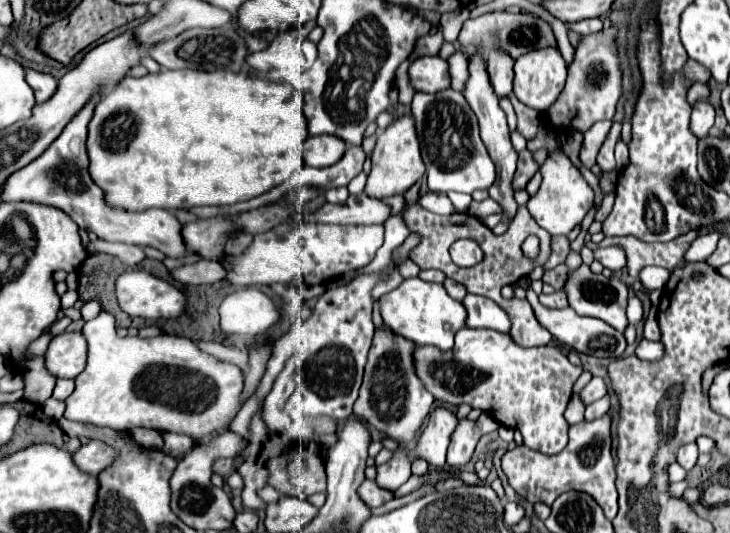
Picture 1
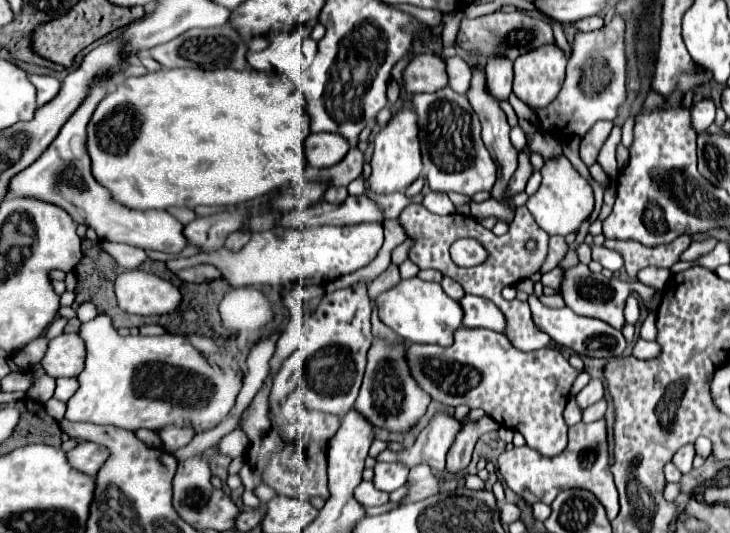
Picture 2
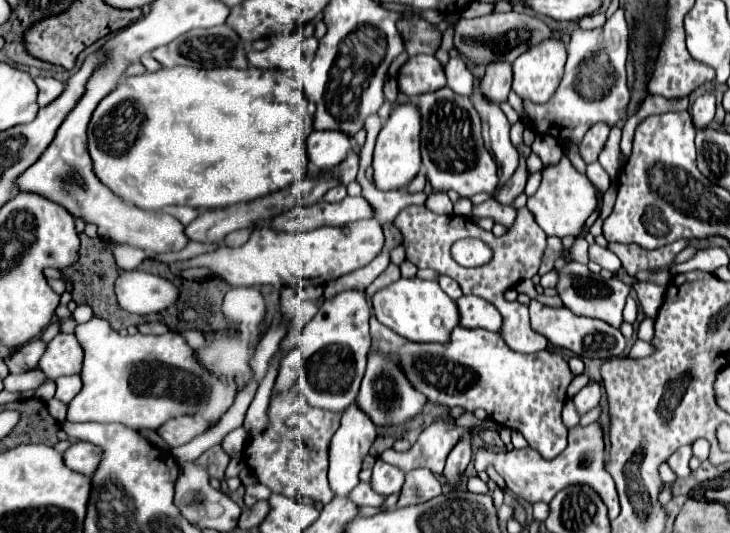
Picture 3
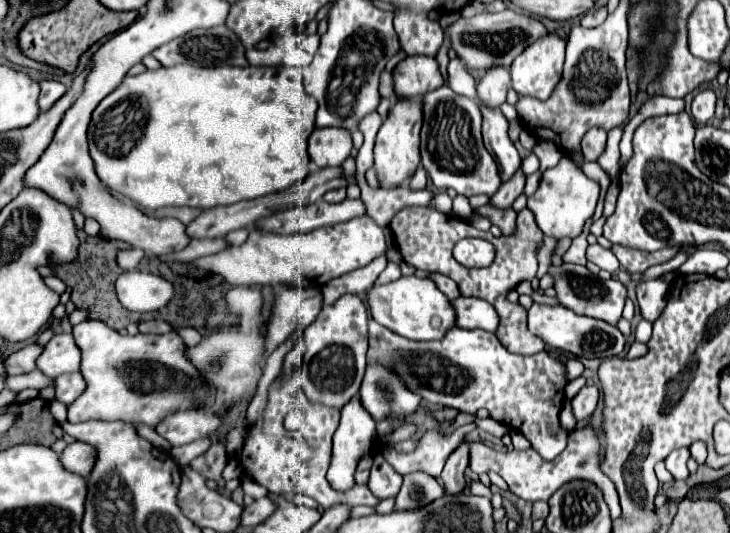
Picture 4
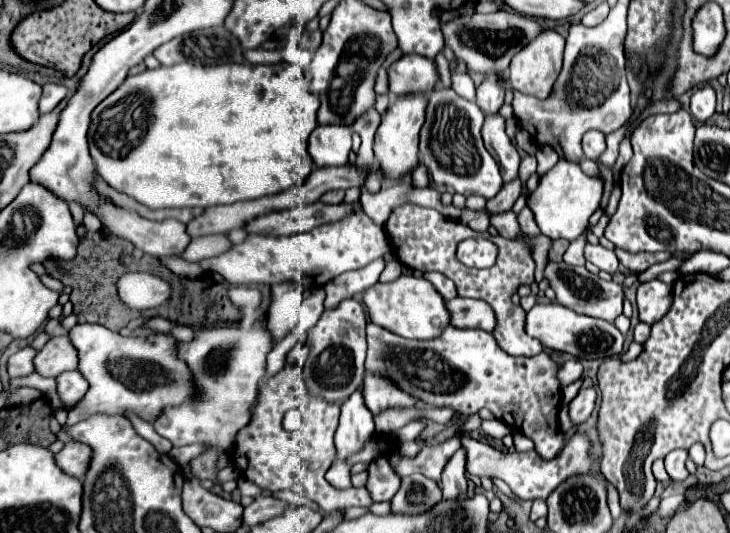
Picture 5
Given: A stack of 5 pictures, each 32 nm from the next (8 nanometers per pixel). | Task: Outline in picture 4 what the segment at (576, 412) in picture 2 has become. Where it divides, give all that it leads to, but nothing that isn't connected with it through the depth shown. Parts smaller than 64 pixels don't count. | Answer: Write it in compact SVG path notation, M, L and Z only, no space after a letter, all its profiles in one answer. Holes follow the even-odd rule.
M566 400L564 402L564 408L562 408L562 412L560 412L560 422L564 424L564 428L570 432L572 428L576 428L576 424L578 424L578 420L576 420L576 416L574 416L574 412L572 412L572 404L570 404L570 400Z

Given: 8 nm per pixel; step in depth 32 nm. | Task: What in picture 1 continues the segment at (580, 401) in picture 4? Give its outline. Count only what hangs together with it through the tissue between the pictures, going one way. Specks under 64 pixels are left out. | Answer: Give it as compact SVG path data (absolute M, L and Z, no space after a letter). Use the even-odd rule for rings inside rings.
M596 376L596 378L592 378L592 380L588 382L588 386L580 392L580 396L582 396L584 404L590 404L590 402L594 402L594 400L600 400L606 392L608 392L608 386L606 386L604 378Z

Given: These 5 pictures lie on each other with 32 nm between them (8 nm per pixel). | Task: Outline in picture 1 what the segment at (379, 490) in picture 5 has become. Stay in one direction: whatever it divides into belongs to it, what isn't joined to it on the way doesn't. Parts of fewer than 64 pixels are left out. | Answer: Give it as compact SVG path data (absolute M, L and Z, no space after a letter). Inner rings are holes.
M388 326L376 328L374 342L364 368L364 382L354 408L356 416L360 416L362 422L366 422L374 430L384 432L386 436L398 442L398 448L394 450L392 460L388 464L378 466L376 482L386 490L396 490L410 478L408 444L418 438L418 432L426 416L430 414L430 406L434 402L434 396L426 390L426 386L422 384L422 380L414 370L414 350L416 350L416 344L412 344L404 336L398 336Z

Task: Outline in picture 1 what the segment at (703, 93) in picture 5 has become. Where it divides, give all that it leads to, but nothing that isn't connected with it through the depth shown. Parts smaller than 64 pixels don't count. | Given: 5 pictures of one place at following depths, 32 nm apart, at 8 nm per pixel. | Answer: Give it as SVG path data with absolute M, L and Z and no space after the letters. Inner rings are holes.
M698 102L692 108L692 118L690 118L690 132L702 140L708 136L710 128L714 126L714 108L708 102Z

